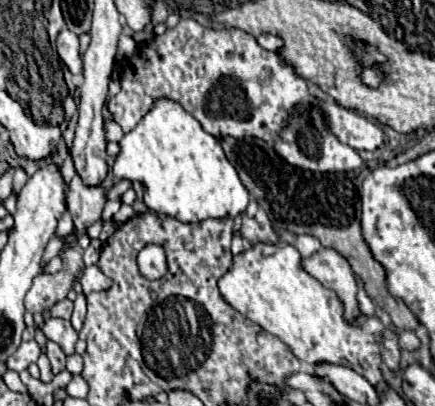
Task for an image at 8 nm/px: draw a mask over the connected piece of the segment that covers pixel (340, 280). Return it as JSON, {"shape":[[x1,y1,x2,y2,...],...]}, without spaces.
{"shape":[[322,248,314,256,304,258,302,264,308,274,312,274,326,288,330,288,338,294,338,298,344,304,346,322,356,322,362,316,362,312,358,308,358,300,356,300,356,292,358,292,356,278,354,278,352,268,348,268,348,262,344,260,344,256,328,250,328,248]]}

